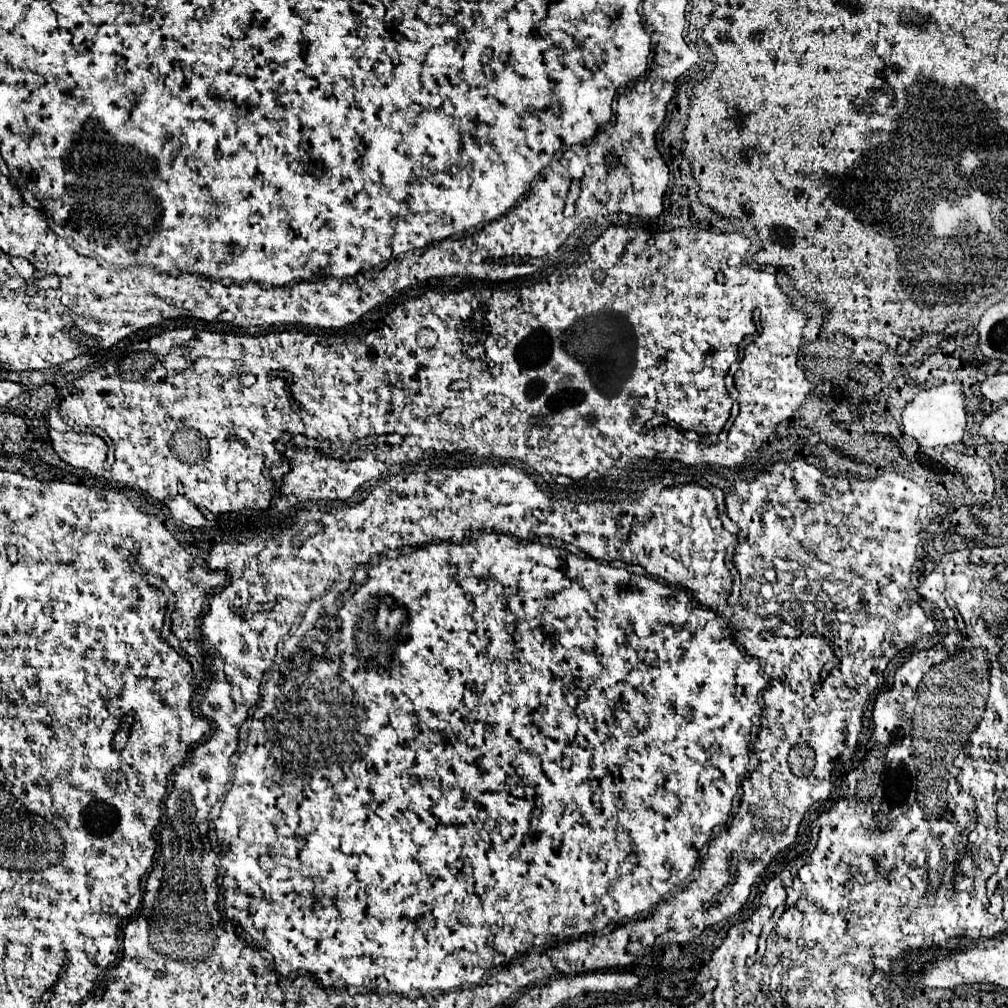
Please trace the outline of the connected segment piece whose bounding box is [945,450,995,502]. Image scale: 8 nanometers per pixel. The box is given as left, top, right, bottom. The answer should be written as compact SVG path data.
M947 450L945 460L955 466L959 474L963 474L965 484L981 502L991 502L995 494L995 478L989 464L979 456L965 456Z

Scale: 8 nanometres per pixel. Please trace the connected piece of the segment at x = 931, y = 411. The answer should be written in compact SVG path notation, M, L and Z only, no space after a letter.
M959 382L941 384L931 390L925 390L911 400L903 412L903 428L905 434L913 436L921 446L951 446L963 442L963 434L967 430L967 408L965 408L965 394Z

